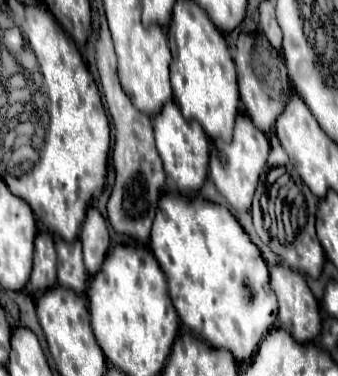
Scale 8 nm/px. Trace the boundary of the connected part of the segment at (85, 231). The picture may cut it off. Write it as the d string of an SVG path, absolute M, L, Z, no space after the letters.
M89 207L79 239L83 243L83 261L85 261L87 275L93 277L101 269L101 263L105 261L109 249L107 221L95 207Z

